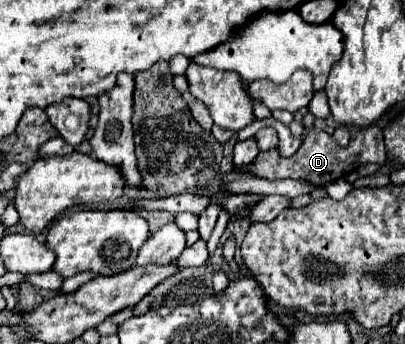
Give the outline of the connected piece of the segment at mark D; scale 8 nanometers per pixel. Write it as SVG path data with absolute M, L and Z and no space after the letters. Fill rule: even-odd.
M367 126L363 130L355 130L351 134L351 142L347 148L341 148L335 144L335 140L323 132L323 130L317 130L313 128L301 148L289 156L289 158L283 158L279 154L279 150L269 150L269 152L259 152L259 156L255 158L255 162L251 162L249 166L245 168L235 168L235 170L243 170L247 174L253 174L257 178L265 178L265 180L281 180L281 178L293 178L293 180L303 180L311 186L327 186L339 178L343 178L345 174L349 174L351 170L355 170L357 166L363 166L363 164L379 164L383 166L387 162L387 150L385 150L385 144L383 144L383 134L377 126Z

